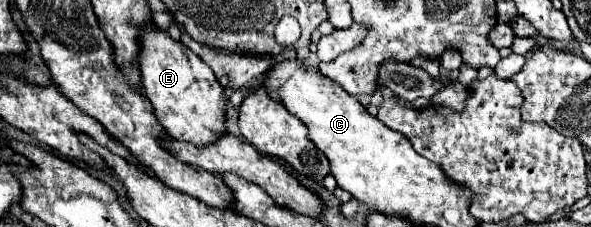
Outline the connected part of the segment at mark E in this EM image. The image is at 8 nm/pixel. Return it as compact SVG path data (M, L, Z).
M149 27L141 33L139 67L145 95L153 103L159 123L171 137L193 141L193 145L211 145L211 141L217 141L223 133L227 133L227 97L223 97L223 87L215 81L211 69L189 47L173 41L167 31Z

